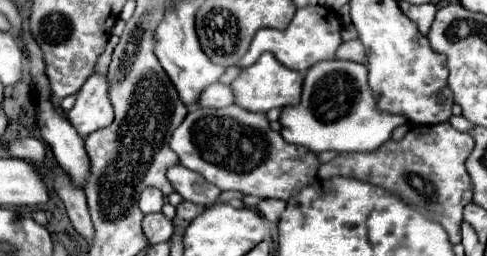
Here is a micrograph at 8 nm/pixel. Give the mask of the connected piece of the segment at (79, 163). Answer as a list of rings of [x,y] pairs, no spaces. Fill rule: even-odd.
[[[23,34],[21,36],[23,40],[23,46],[27,50],[27,62],[29,62],[29,70],[31,70],[31,76],[35,80],[35,86],[37,86],[37,92],[39,92],[39,104],[37,104],[37,120],[39,120],[39,128],[41,128],[41,136],[43,140],[51,146],[53,154],[55,154],[55,160],[57,164],[63,168],[63,172],[67,174],[67,178],[79,188],[83,190],[89,174],[91,174],[91,162],[87,158],[87,152],[85,152],[85,146],[83,146],[83,138],[73,130],[73,126],[69,126],[69,122],[65,122],[65,118],[61,116],[61,112],[53,110],[51,108],[51,102],[49,102],[49,82],[47,82],[47,76],[45,76],[45,64],[43,64],[43,58],[41,58],[41,50],[37,50],[37,44],[33,44],[33,40],[29,38],[29,34]]]

